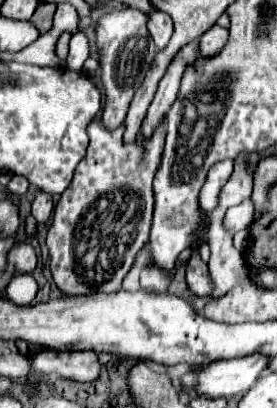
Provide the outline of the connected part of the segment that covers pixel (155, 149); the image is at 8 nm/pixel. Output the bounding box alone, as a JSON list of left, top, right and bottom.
[46,120,166,294]

